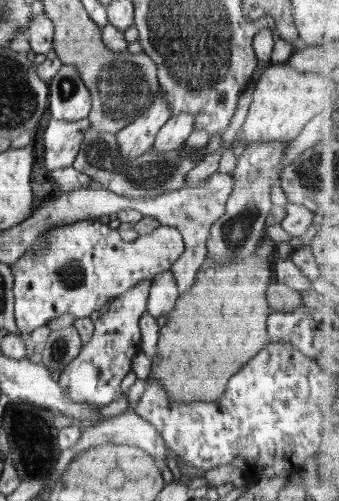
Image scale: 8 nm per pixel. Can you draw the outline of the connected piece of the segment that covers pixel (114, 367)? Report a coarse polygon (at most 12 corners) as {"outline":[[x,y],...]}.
{"outline":[[151,280],[116,297],[59,374],[74,401],[107,406],[140,352]]}

